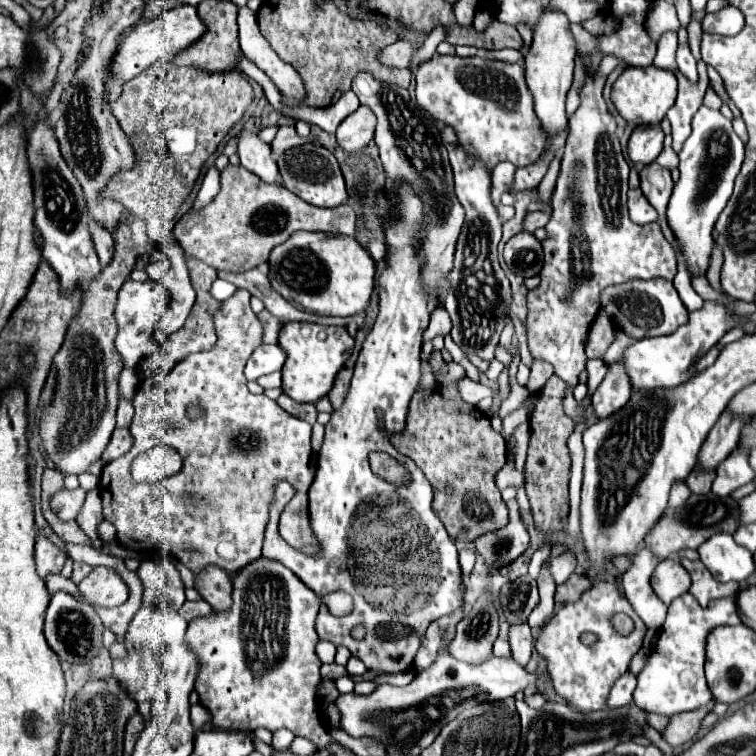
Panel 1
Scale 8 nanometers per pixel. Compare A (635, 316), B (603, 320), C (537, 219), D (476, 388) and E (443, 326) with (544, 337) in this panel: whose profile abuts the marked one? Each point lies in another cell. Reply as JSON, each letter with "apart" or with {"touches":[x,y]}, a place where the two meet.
{"A":{"touches":[625,283]},"B":{"touches":[591,322]},"C":{"touches":[549,219]},"D":"apart","E":"apart"}

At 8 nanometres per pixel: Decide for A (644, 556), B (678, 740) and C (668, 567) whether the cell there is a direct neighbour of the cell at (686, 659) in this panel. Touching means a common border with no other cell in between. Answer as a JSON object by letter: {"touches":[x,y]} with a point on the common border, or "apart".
{"A":{"touches":[665,618]},"B":{"touches":[691,710]},"C":{"touches":[677,597]}}

